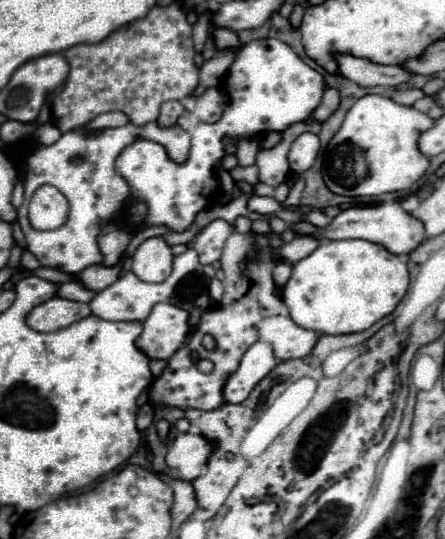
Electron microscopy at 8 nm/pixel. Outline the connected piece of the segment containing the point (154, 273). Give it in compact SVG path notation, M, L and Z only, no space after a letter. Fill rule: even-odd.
M151 237L145 239L135 255L133 255L133 267L131 271L147 283L161 283L169 277L173 265L173 253L167 245L165 237Z

